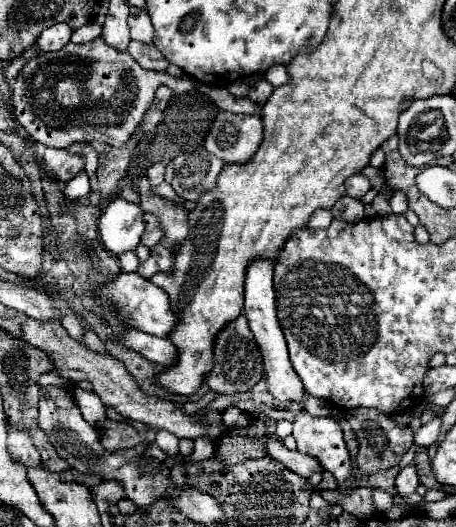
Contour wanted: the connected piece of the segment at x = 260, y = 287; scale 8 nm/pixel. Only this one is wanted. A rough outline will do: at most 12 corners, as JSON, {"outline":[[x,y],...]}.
{"outline":[[272,260],[246,268],[244,316],[260,346],[270,394],[302,402],[276,318]]}

